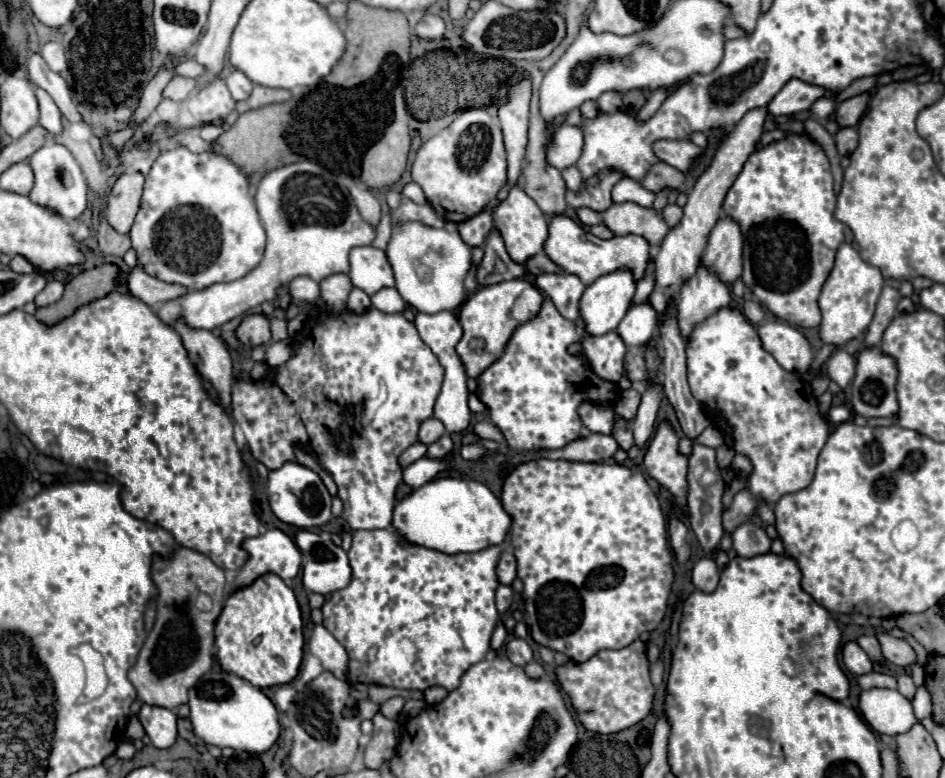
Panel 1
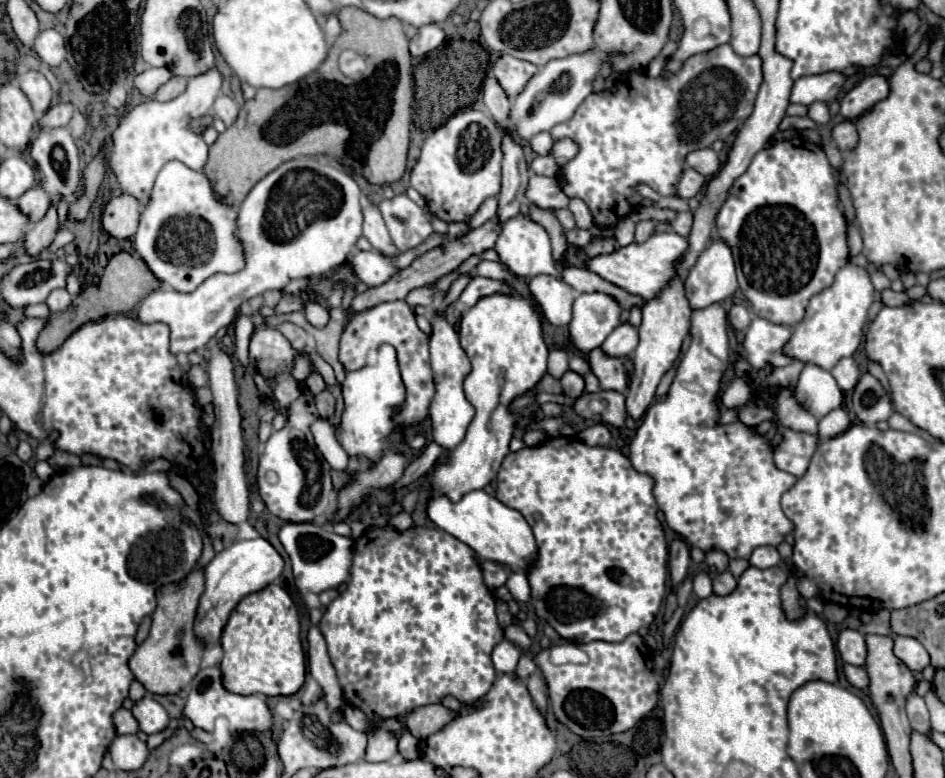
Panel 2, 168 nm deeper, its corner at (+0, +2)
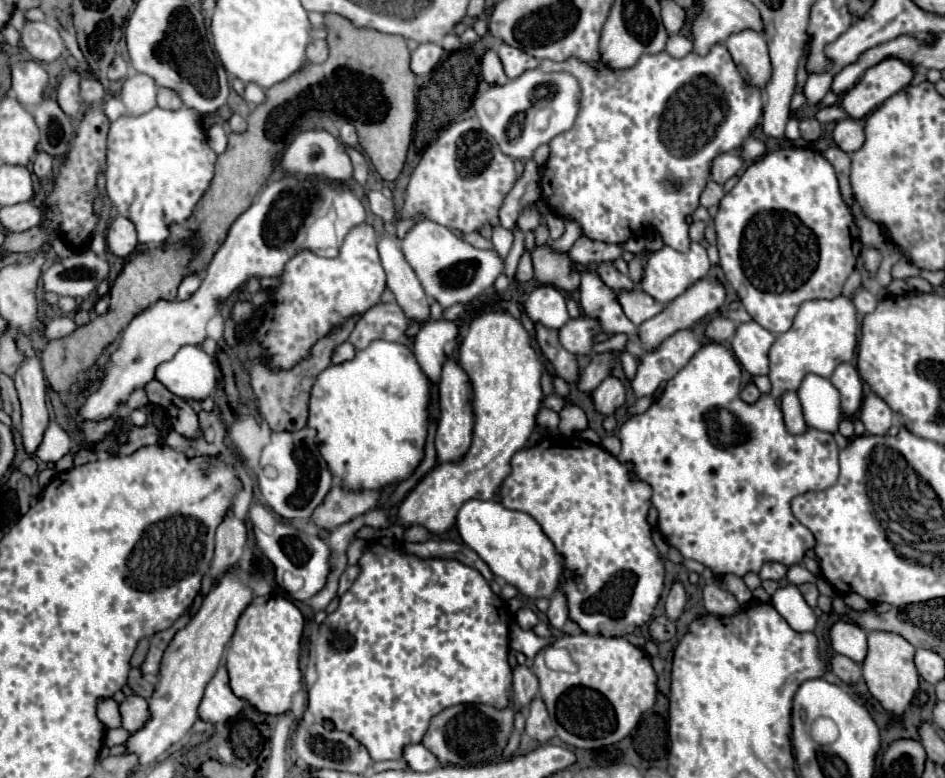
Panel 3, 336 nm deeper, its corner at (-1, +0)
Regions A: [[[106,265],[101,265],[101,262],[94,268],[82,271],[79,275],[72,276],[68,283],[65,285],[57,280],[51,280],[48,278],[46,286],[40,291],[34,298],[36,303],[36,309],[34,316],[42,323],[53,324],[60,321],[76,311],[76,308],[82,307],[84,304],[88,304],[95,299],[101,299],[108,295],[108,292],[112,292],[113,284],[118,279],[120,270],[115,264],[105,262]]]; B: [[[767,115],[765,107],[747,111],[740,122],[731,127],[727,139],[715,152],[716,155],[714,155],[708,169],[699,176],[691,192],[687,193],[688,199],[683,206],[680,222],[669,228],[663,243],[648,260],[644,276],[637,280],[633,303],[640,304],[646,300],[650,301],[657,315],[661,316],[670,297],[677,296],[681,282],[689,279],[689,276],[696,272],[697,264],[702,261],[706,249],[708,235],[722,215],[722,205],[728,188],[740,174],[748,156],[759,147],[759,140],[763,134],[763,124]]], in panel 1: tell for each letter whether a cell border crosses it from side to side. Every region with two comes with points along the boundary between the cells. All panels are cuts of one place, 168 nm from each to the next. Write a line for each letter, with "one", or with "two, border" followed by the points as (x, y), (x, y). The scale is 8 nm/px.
A: two, border (64, 285), (63, 293), (55, 302), (38, 308)
B: two, border (653, 257), (655, 285), (648, 299)

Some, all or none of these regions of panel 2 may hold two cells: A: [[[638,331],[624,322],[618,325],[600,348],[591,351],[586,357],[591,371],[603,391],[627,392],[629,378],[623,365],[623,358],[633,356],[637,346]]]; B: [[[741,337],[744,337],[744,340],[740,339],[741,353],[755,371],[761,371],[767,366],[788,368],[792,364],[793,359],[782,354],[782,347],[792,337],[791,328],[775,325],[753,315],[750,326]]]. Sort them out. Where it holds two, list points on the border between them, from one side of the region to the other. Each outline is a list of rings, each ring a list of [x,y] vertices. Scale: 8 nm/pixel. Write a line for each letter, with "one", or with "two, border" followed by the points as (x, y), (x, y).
A: two, border (599, 348), (605, 355), (622, 359)
B: one

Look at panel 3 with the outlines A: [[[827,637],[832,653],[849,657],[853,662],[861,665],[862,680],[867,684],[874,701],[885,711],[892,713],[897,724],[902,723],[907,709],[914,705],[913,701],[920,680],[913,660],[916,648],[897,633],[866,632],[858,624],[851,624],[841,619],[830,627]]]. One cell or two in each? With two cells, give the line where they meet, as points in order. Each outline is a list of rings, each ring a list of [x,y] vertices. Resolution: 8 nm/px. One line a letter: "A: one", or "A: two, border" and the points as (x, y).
A: two, border (868, 632), (866, 634), (867, 651), (859, 663)

